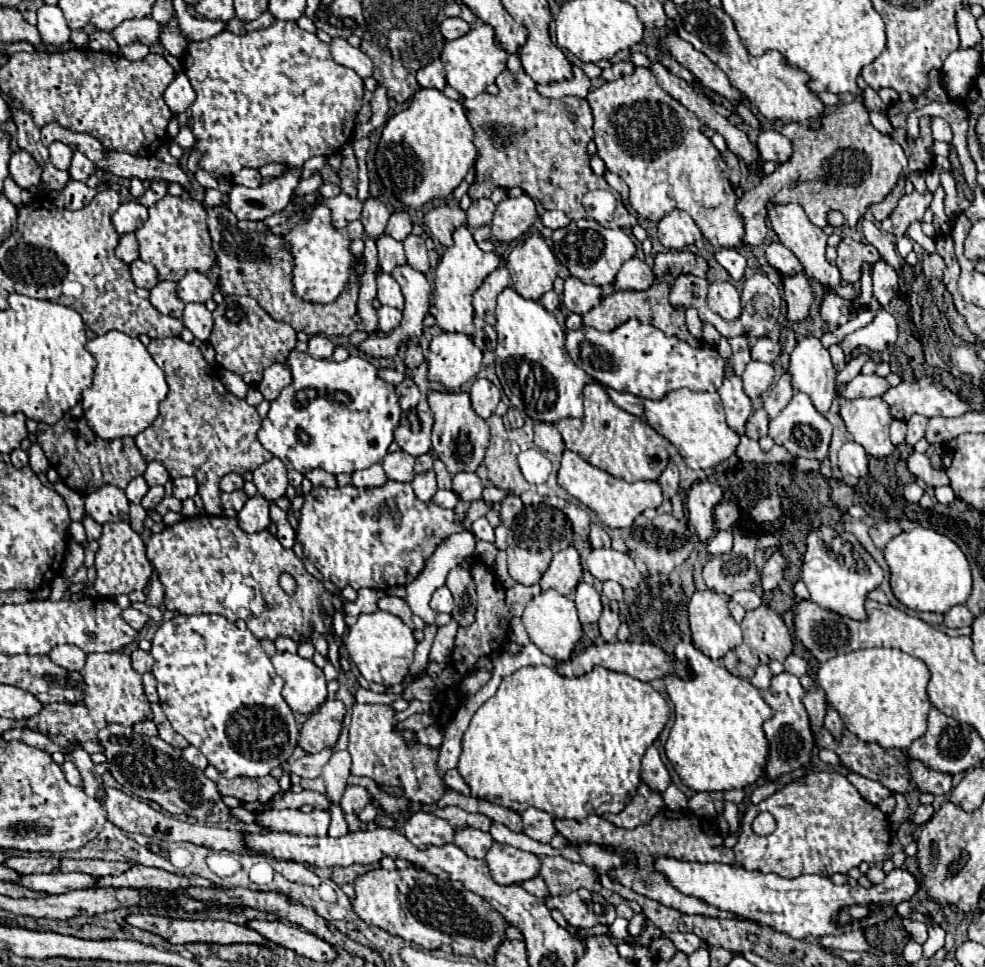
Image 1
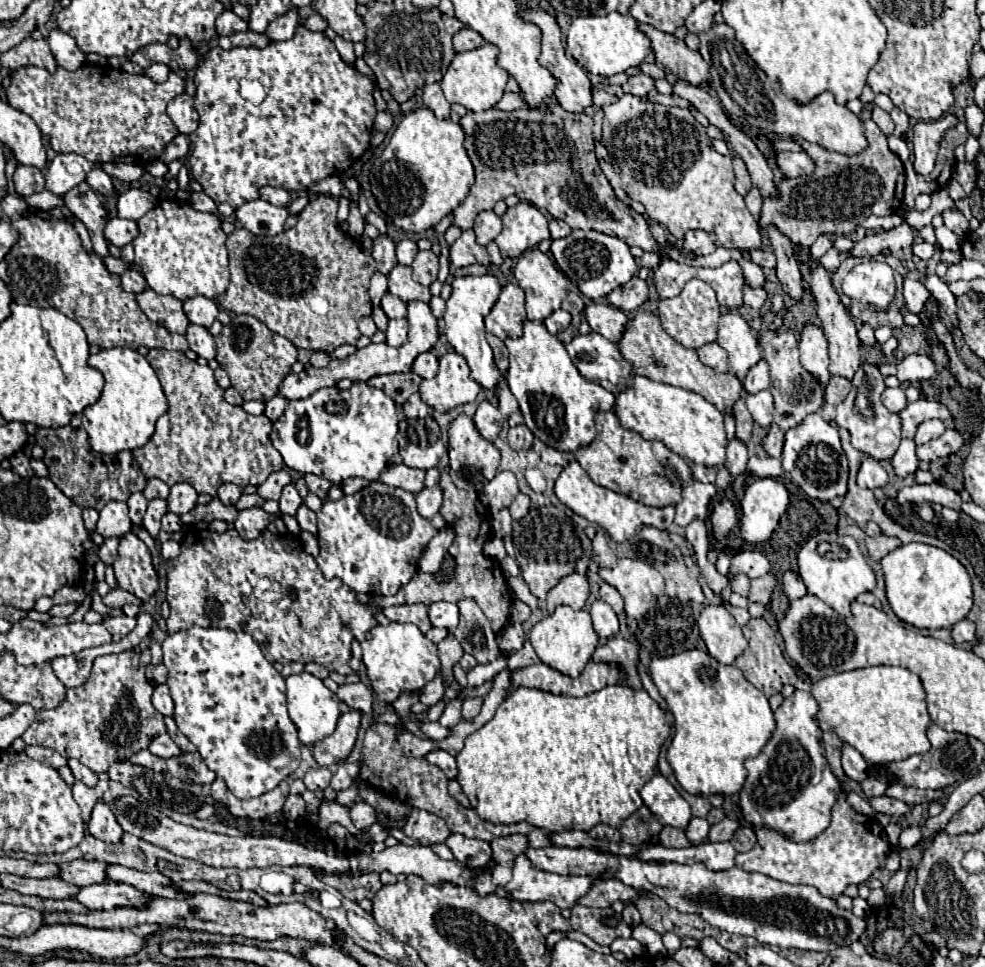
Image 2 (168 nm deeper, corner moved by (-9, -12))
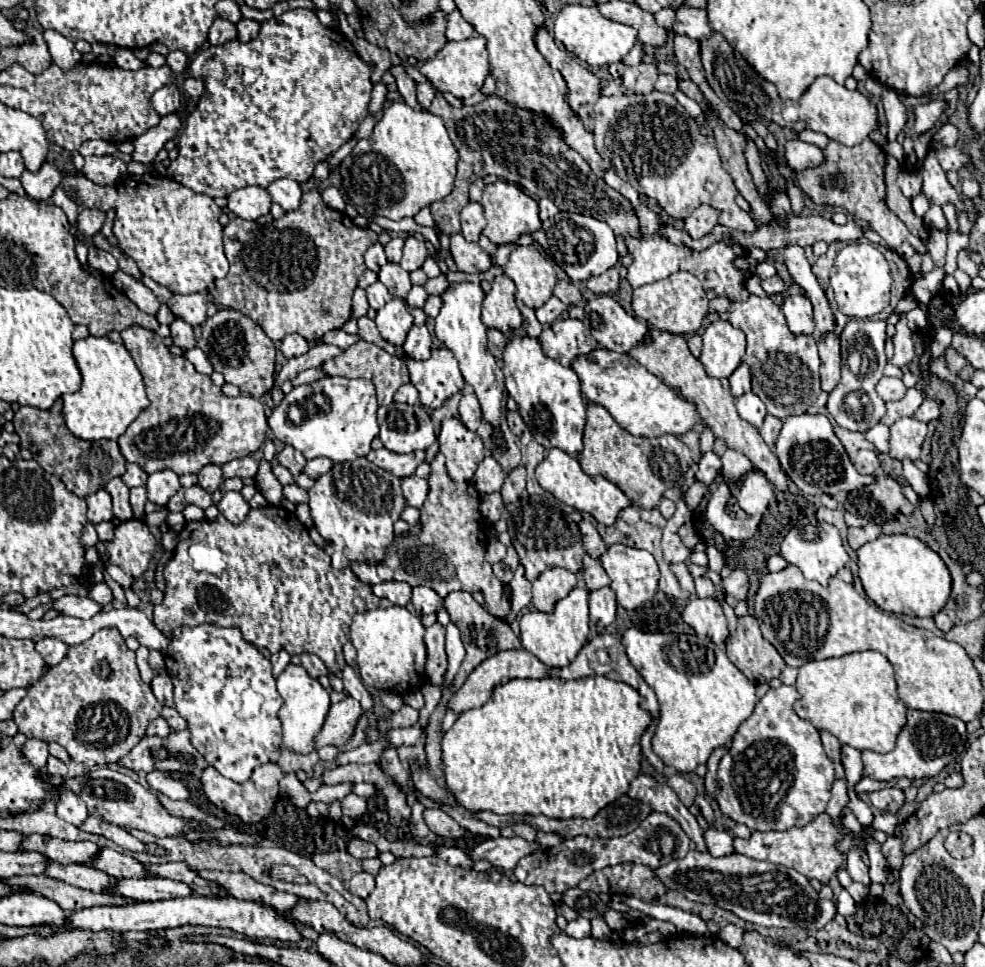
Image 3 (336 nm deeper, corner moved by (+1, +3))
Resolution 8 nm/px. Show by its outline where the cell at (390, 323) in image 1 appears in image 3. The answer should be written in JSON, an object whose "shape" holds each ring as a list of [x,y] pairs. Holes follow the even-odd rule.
{"shape":[[[395,298],[395,300],[387,302],[381,310],[377,310],[375,324],[387,342],[401,346],[409,328],[413,326],[413,316],[411,316],[405,300]]]}

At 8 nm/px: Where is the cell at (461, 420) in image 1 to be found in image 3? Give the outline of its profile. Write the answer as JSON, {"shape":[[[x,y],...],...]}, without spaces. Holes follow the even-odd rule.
{"shape":[[[449,418],[443,422],[441,426],[441,432],[439,432],[439,446],[441,446],[441,454],[445,456],[447,460],[447,472],[449,476],[455,480],[455,482],[471,482],[479,462],[485,458],[485,446],[479,440],[475,440],[477,434],[467,430],[459,418]]]}

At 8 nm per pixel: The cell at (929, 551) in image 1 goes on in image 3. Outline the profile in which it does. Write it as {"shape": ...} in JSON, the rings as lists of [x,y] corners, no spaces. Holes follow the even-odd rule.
{"shape":[[[883,534],[877,540],[861,546],[857,550],[857,566],[865,594],[885,612],[917,618],[935,616],[951,594],[951,576],[939,554],[935,554],[921,540],[905,534]]]}

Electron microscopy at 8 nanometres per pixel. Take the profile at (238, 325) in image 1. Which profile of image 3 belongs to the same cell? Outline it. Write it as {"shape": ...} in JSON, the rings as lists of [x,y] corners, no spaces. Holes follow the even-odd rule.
{"shape":[[[223,308],[215,316],[207,318],[203,328],[203,336],[197,346],[205,352],[215,372],[223,374],[225,382],[237,386],[241,392],[251,394],[253,398],[261,398],[265,392],[273,388],[273,368],[277,346],[273,340],[265,336],[265,332],[249,320],[245,314],[237,310]]]}

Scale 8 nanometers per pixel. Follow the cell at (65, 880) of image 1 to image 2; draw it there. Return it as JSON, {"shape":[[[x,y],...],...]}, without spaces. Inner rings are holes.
{"shape":[[[95,883],[81,887],[73,897],[87,909],[113,909],[113,907],[143,907],[147,895],[125,883]]]}

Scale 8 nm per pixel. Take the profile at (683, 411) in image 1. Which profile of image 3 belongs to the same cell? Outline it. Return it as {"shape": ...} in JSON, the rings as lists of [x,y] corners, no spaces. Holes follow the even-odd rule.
{"shape":[[[597,348],[595,352],[591,352],[591,356],[577,356],[571,368],[579,376],[583,400],[607,408],[615,422],[633,436],[681,436],[701,422],[691,402],[683,400],[677,390],[665,386],[629,354],[617,354],[605,348]]]}

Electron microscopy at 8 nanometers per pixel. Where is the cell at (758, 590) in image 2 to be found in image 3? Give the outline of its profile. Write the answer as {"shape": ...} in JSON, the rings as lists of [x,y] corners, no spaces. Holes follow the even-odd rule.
{"shape":[[[733,570],[725,580],[723,580],[723,588],[727,596],[733,596],[735,600],[745,600],[747,596],[747,586],[749,586],[749,578],[745,570]]]}

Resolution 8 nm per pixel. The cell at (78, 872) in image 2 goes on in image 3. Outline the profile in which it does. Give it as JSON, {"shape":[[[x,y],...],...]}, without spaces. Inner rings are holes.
{"shape":[[[101,848],[97,858],[93,862],[87,862],[87,866],[103,870],[115,878],[147,878],[147,876],[151,876],[151,872],[139,860],[135,860],[127,854],[109,850],[109,848]]]}

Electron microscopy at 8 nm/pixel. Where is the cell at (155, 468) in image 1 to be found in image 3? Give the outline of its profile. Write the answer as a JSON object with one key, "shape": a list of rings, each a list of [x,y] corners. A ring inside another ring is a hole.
{"shape":[[[127,464],[127,472],[121,476],[121,480],[131,488],[131,486],[145,486],[147,474],[137,466],[137,464]]]}

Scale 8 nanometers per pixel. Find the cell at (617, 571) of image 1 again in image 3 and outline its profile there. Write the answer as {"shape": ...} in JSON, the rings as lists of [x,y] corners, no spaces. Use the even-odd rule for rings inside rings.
{"shape":[[[613,544],[607,550],[607,554],[603,554],[599,560],[611,578],[611,590],[615,592],[617,602],[625,610],[635,610],[641,604],[653,600],[653,596],[657,592],[657,582],[659,582],[659,568],[657,568],[657,562],[651,556],[651,552],[643,552],[643,550],[625,546],[625,544]]]}

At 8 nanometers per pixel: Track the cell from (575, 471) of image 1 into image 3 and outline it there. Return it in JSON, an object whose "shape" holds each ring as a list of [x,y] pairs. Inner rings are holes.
{"shape":[[[551,448],[551,450],[547,452],[545,460],[537,466],[535,476],[537,476],[539,486],[541,486],[543,490],[551,492],[559,502],[563,502],[563,504],[567,504],[567,506],[573,506],[573,508],[579,510],[579,512],[589,512],[599,524],[605,524],[605,526],[615,524],[619,510],[623,510],[623,508],[627,508],[627,506],[633,504],[633,502],[631,502],[615,484],[611,484],[607,478],[603,478],[603,476],[597,476],[597,478],[595,478],[595,476],[593,476],[593,478],[587,476],[587,474],[581,470],[577,458],[571,456],[571,454],[567,454],[567,452],[563,452],[563,450],[559,450],[559,448]]]}

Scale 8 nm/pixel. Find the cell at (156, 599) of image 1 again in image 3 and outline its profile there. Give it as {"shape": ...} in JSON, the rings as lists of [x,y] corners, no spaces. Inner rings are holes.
{"shape":[[[43,638],[35,644],[35,650],[43,656],[43,660],[49,664],[49,666],[55,666],[59,664],[59,660],[63,660],[63,656],[67,654],[69,646],[65,642],[59,642],[59,640],[53,640],[53,638]]]}

